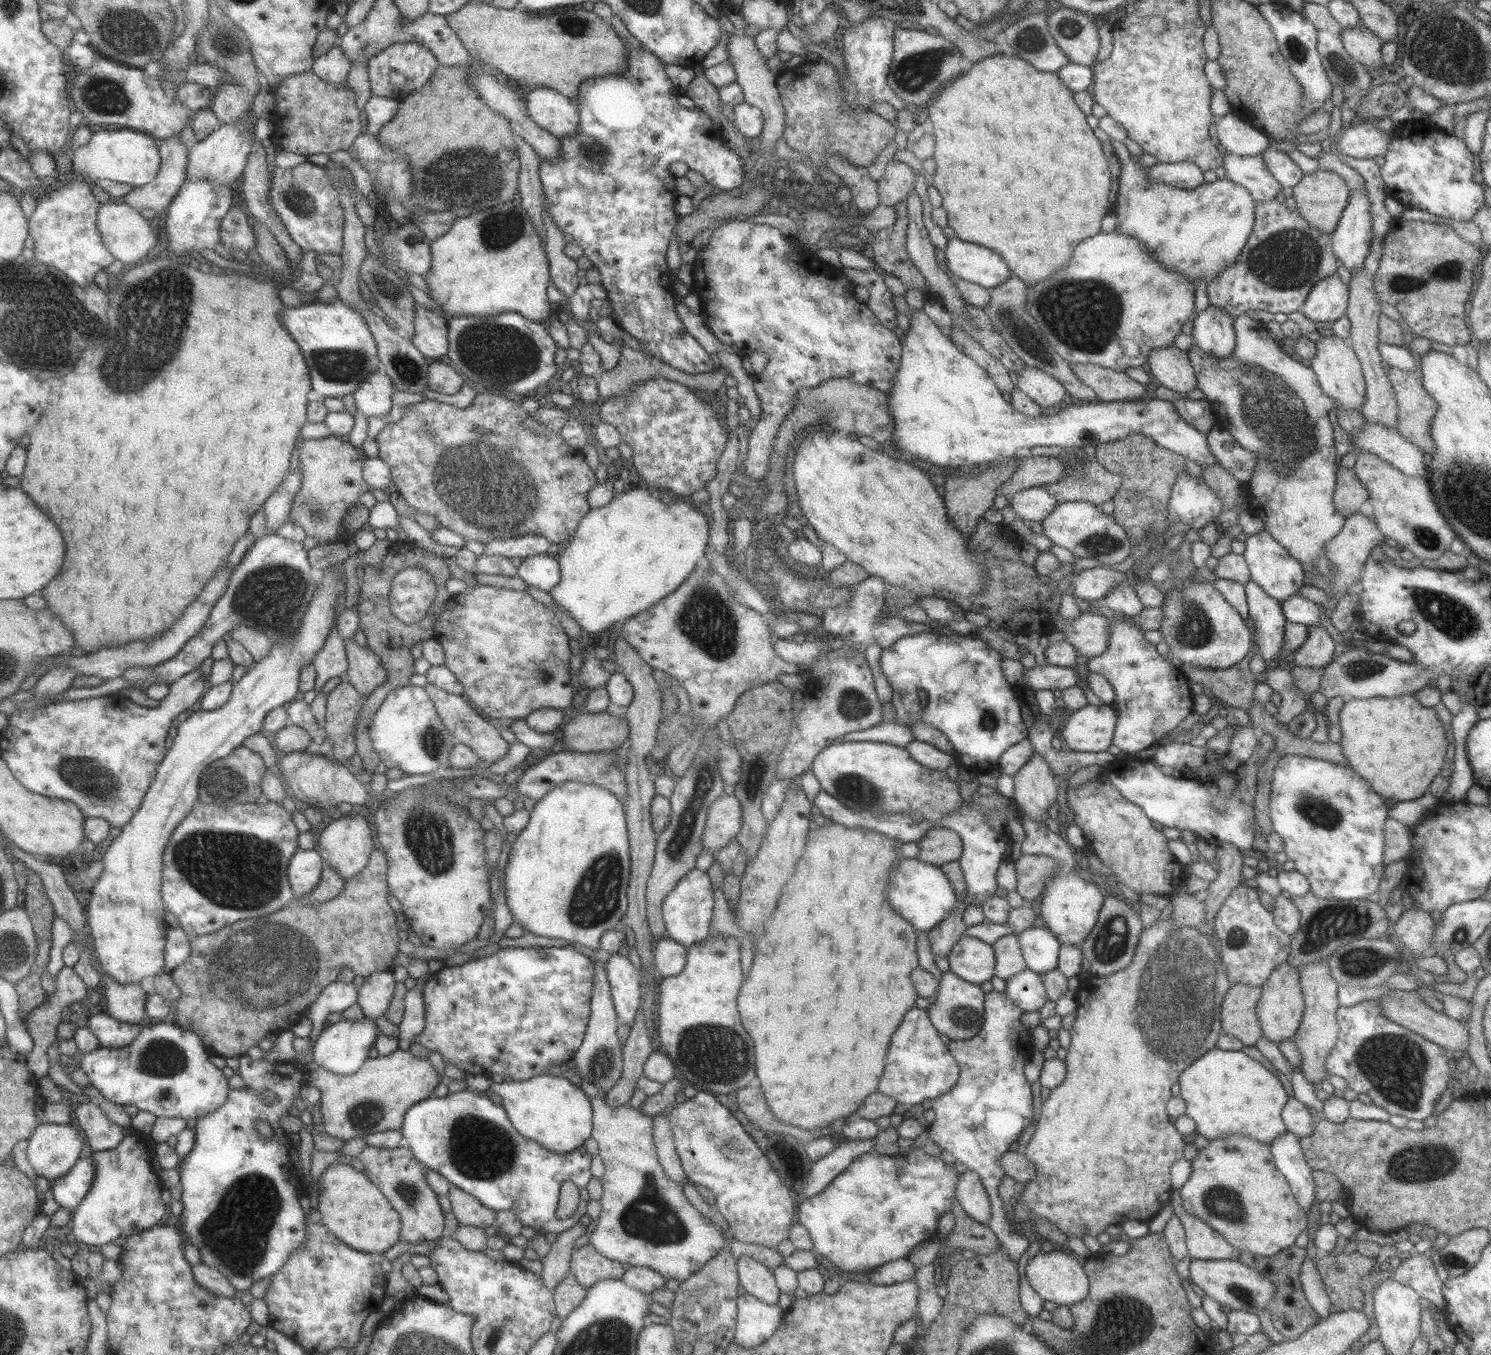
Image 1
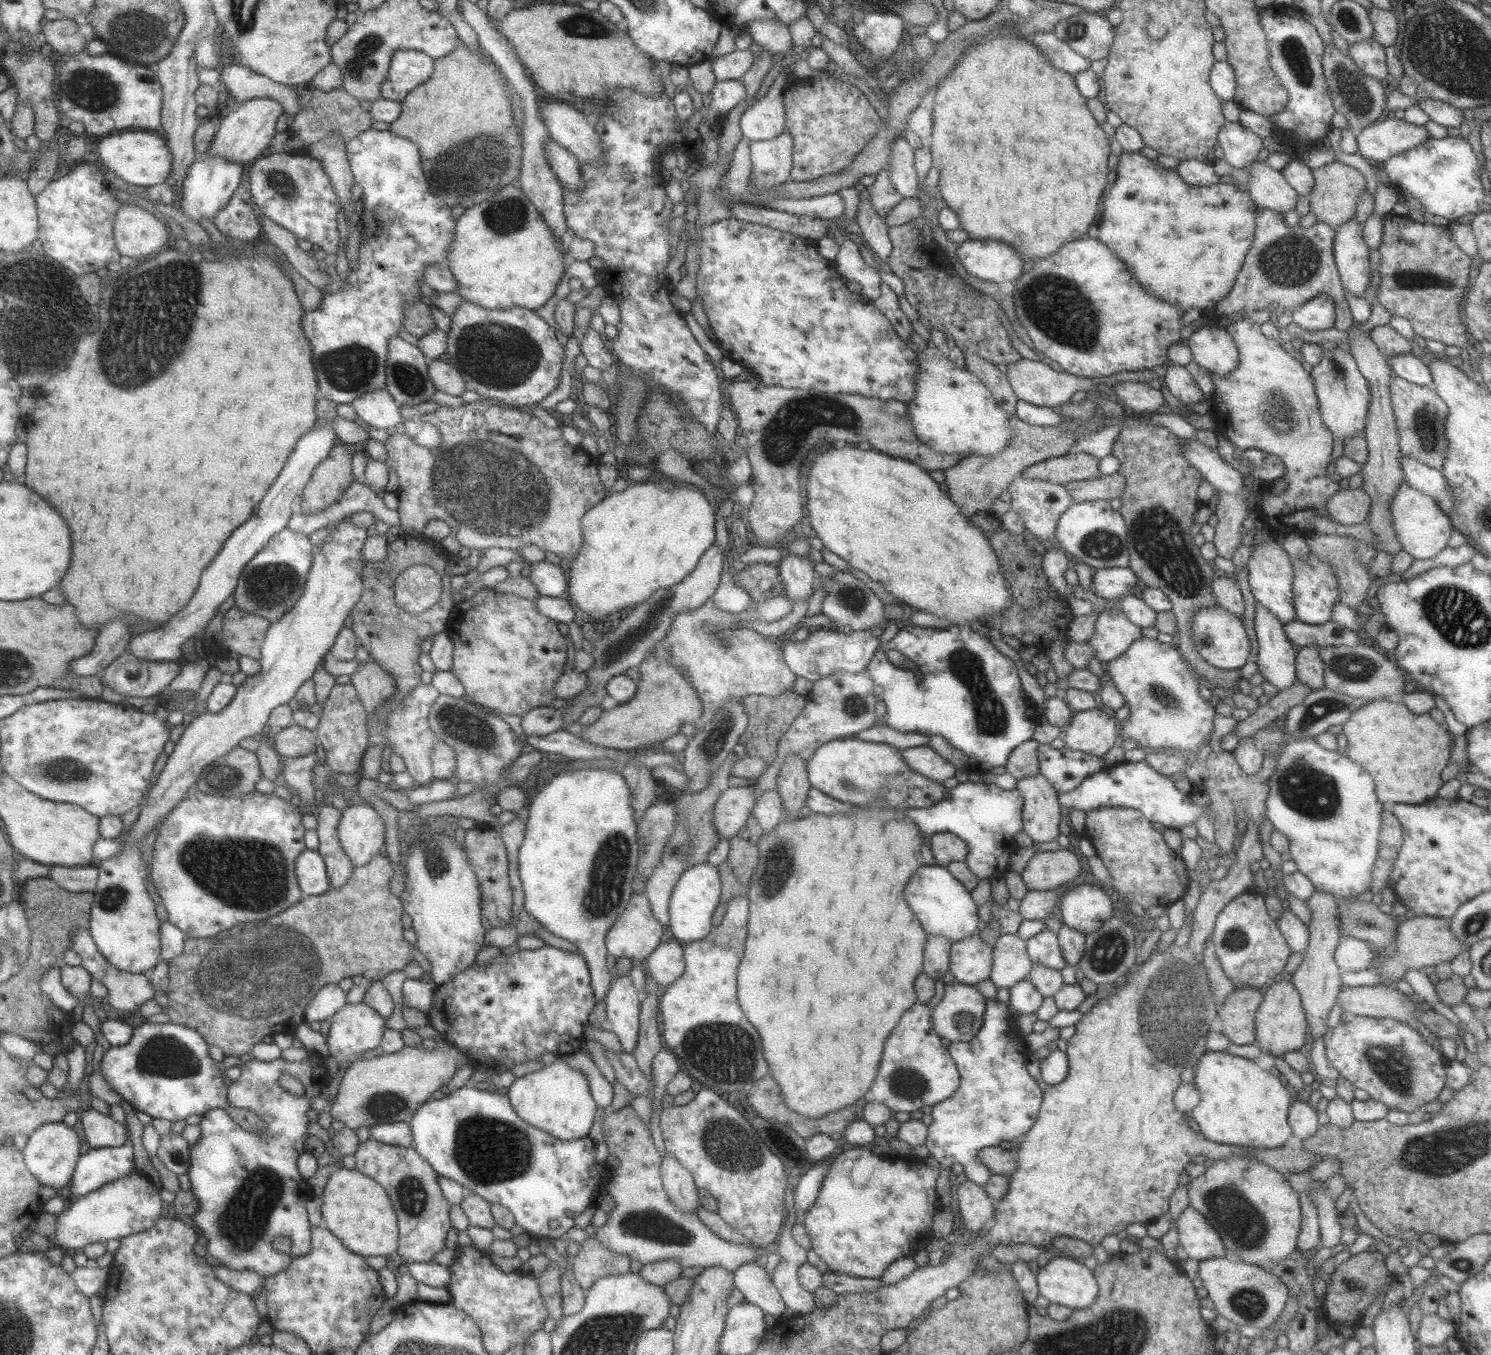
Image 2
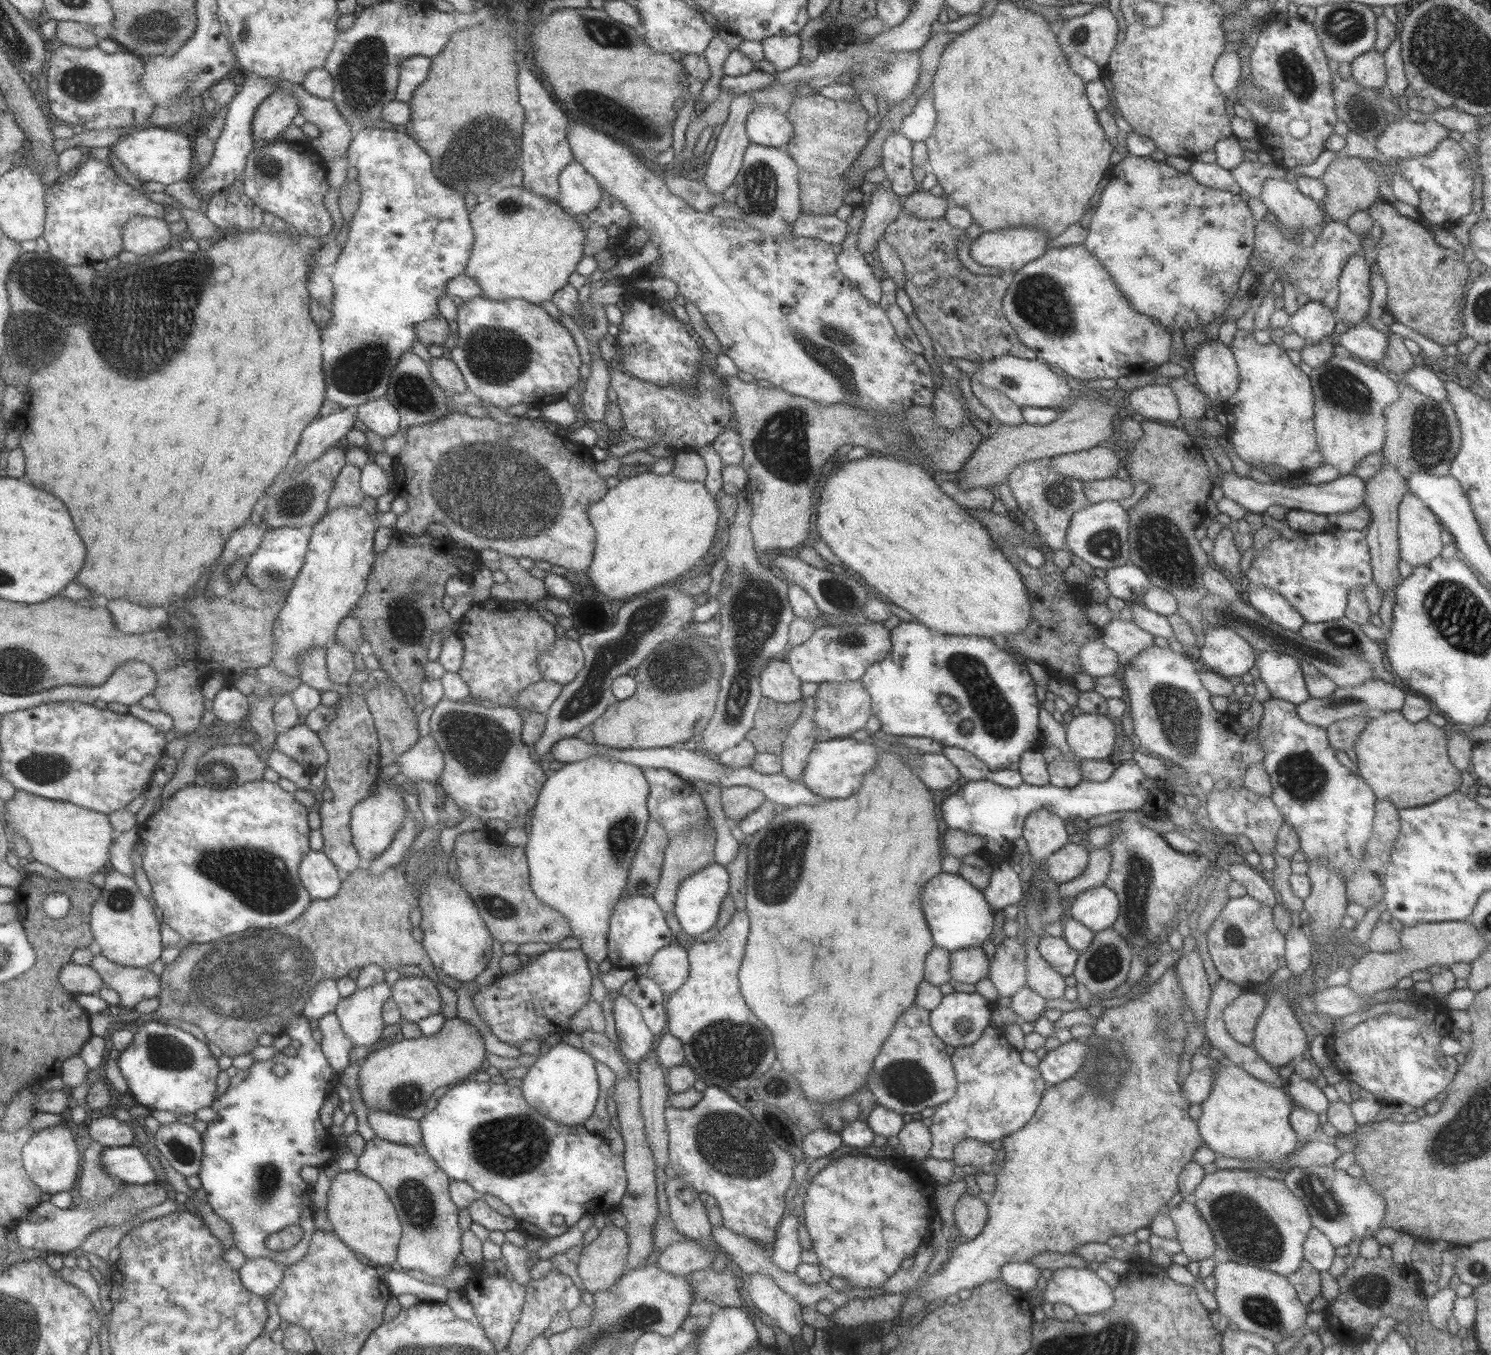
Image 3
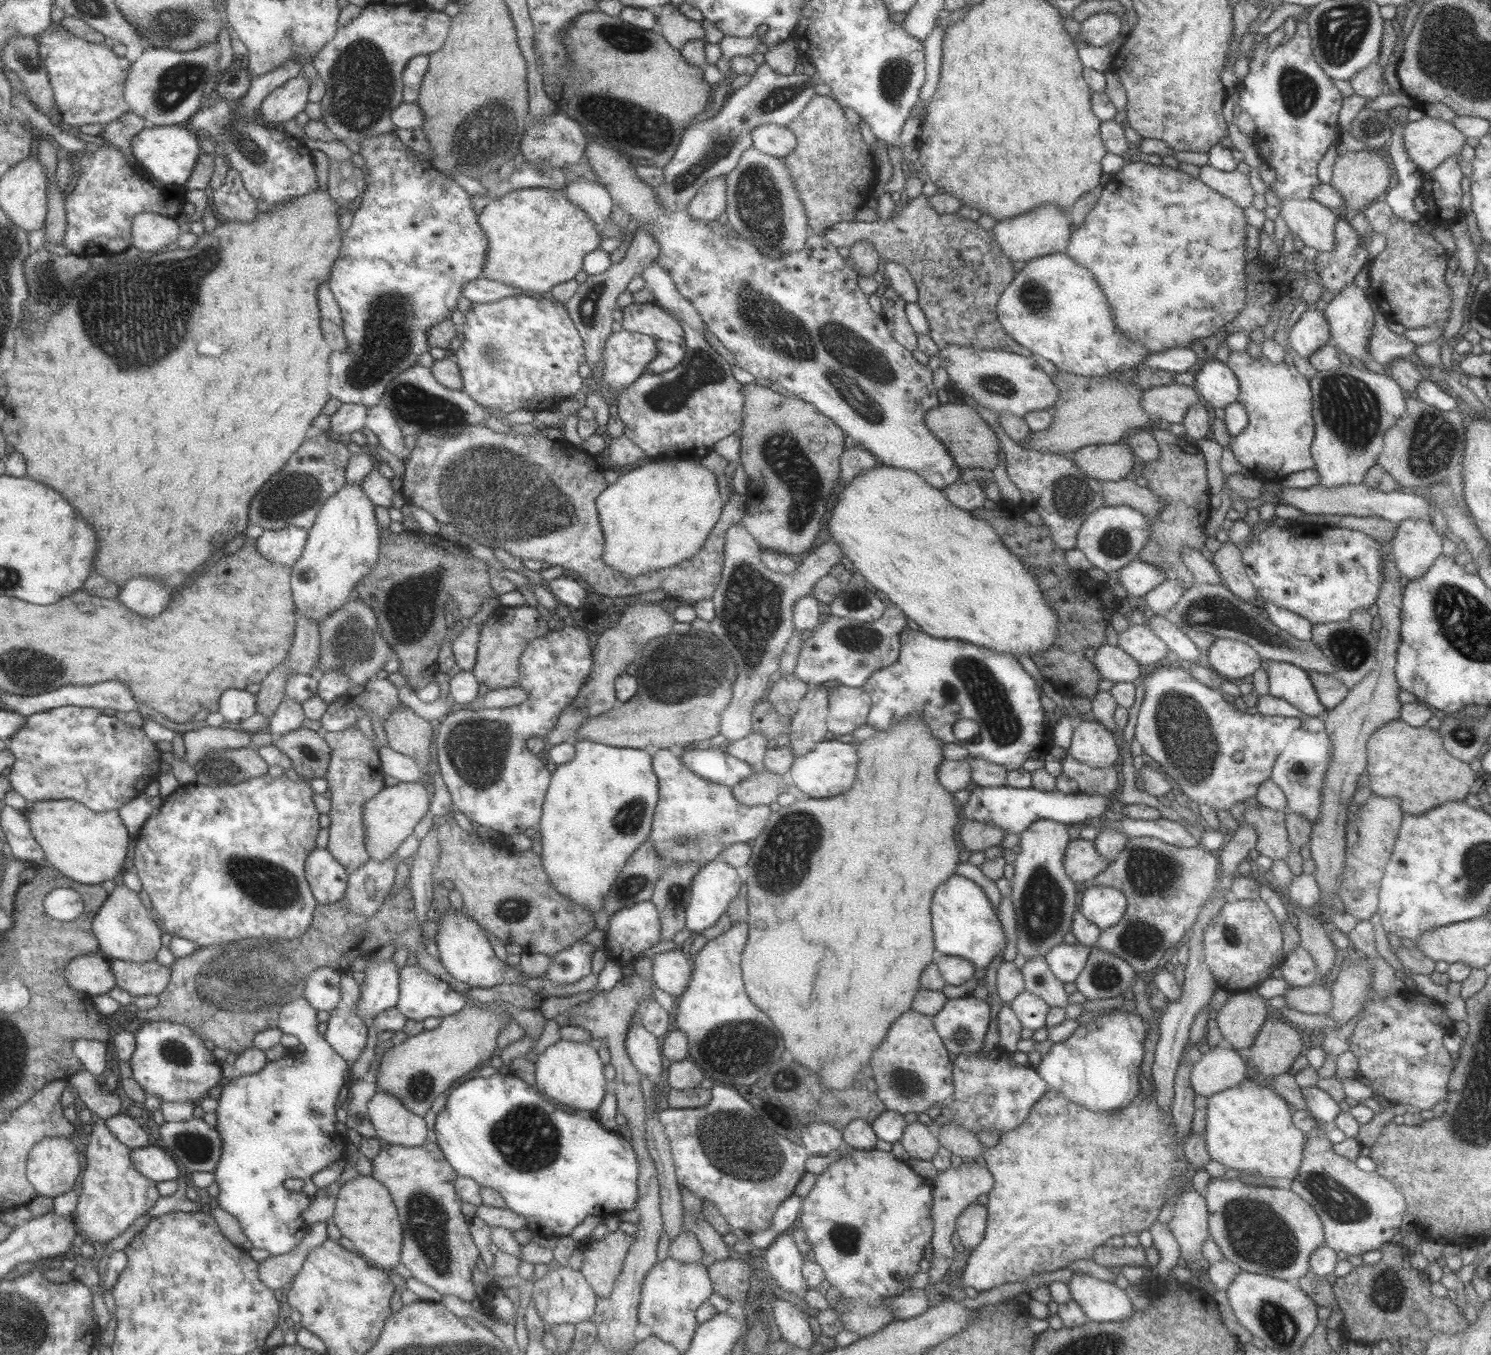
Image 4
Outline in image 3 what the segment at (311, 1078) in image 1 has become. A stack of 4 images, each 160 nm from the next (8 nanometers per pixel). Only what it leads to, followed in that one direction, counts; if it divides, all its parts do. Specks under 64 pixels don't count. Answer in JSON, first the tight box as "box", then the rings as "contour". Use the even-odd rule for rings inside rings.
{"box":[358,1017,489,1120],"contour":[[[460,1017],[445,1019],[440,1032],[432,1037],[404,1039],[393,1042],[390,1046],[378,1049],[360,1061],[358,1086],[360,1097],[370,1111],[384,1111],[394,1115],[420,1120],[426,1114],[426,1102],[434,1095],[437,1088],[449,1088],[465,1081],[469,1074],[479,1070],[489,1054],[484,1050],[484,1040],[478,1029]]]}

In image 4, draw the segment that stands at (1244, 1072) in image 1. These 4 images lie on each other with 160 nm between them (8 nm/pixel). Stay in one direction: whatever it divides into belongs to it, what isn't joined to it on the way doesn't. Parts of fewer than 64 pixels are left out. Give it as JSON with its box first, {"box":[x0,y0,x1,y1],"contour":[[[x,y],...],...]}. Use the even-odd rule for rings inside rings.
{"box":[1205,1078,1308,1183],"contour":[[[1248,1078],[1208,1099],[1205,1141],[1212,1161],[1254,1180],[1271,1177],[1289,1183],[1298,1176],[1308,1136],[1294,1126],[1290,1104],[1282,1096]]]}

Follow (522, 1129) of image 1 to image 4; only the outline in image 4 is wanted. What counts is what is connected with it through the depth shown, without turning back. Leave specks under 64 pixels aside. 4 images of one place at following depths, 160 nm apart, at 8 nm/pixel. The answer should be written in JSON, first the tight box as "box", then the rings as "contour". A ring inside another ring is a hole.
{"box":[535,1039,609,1111],"contour":[[[560,1039],[538,1056],[535,1090],[572,1109],[596,1111],[606,1096],[609,1084],[604,1076],[604,1064],[597,1045]]]}

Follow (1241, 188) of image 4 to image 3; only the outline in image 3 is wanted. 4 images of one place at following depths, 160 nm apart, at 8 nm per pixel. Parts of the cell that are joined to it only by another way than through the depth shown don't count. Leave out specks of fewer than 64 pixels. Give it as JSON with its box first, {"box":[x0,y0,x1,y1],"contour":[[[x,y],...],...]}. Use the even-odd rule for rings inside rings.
{"box":[1190,160,1242,194],"contour":[[[1194,160],[1191,164],[1190,173],[1200,184],[1234,192],[1234,194],[1240,194],[1242,191],[1241,186],[1232,176],[1231,170],[1222,168],[1218,163],[1208,164],[1208,162]]]}

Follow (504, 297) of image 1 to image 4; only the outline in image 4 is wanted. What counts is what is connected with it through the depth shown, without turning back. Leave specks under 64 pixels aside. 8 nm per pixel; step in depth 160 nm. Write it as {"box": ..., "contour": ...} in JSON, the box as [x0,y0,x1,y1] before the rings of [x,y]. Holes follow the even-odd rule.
{"box":[478,188,602,295],"contour":[[[522,188],[498,198],[490,198],[478,216],[478,223],[489,242],[481,276],[509,284],[522,295],[551,292],[551,288],[557,284],[574,279],[583,270],[582,261],[586,254],[600,248],[602,239],[596,224],[584,210],[577,208],[566,198],[564,189]]]}

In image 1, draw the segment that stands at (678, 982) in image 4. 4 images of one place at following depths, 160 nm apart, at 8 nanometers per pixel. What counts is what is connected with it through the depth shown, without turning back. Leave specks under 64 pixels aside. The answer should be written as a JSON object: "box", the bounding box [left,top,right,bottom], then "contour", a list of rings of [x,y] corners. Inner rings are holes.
{"box":[654,937,689,978],"contour":[[[670,937],[654,944],[655,969],[659,978],[676,976],[684,970],[689,947],[682,946]]]}

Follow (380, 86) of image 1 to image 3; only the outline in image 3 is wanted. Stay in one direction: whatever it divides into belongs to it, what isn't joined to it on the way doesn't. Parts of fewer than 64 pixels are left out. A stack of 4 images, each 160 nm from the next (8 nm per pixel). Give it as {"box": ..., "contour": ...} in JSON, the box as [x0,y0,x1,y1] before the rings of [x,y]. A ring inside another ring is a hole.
{"box":[396,55,431,103],"contour":[[[418,55],[405,58],[399,66],[400,78],[396,88],[396,99],[402,103],[410,102],[420,84],[426,81],[430,69],[431,59],[428,57]]]}

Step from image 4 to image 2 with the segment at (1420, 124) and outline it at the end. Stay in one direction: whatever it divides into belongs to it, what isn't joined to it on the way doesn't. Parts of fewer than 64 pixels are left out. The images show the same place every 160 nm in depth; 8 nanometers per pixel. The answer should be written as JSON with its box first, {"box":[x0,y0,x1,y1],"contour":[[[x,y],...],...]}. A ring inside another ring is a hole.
{"box":[1356,119,1430,164],"contour":[[[1382,119],[1356,133],[1358,154],[1368,162],[1382,164],[1391,156],[1416,148],[1430,140],[1425,125],[1416,125],[1405,119]]]}

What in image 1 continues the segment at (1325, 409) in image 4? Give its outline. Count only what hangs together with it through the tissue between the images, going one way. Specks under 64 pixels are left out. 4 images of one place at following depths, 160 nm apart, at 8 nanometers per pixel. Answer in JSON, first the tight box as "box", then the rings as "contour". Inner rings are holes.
{"box":[1310,336,1367,411],"contour":[[[1322,336],[1316,341],[1317,351],[1313,356],[1310,366],[1317,374],[1318,382],[1323,391],[1335,400],[1335,408],[1360,411],[1366,400],[1367,386],[1363,368],[1354,349],[1347,340],[1339,336]]]}

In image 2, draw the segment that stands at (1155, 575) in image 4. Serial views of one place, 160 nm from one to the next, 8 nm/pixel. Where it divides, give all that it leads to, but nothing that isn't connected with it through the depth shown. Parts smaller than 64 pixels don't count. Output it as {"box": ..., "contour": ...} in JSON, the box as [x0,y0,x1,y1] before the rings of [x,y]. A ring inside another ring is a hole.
{"box":[1092,567,1141,602],"contour":[[[1130,567],[1100,568],[1092,578],[1092,591],[1107,602],[1119,602],[1128,595],[1138,593],[1141,587],[1138,576]]]}

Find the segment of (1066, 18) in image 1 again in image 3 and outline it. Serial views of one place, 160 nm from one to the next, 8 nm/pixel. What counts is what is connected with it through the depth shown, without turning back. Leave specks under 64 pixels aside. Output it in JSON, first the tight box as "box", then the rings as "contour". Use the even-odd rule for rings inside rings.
{"box":[1056,3,1118,70],"contour":[[[1105,3],[1082,16],[1067,19],[1056,29],[1056,35],[1066,53],[1082,53],[1105,70],[1117,45],[1118,31],[1118,21]]]}

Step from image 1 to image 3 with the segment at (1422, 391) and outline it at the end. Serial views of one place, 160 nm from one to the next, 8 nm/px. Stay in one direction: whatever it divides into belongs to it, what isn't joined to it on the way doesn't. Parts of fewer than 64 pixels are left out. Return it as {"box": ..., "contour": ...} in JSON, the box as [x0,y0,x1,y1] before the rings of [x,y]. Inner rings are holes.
{"box":[1381,380,1461,479],"contour":[[[1398,380],[1399,397],[1385,409],[1386,442],[1381,452],[1390,464],[1393,464],[1400,475],[1407,479],[1415,472],[1429,472],[1436,476],[1446,476],[1454,457],[1461,447],[1461,428],[1457,414],[1452,405],[1446,400],[1440,402],[1412,388],[1408,383]]]}

